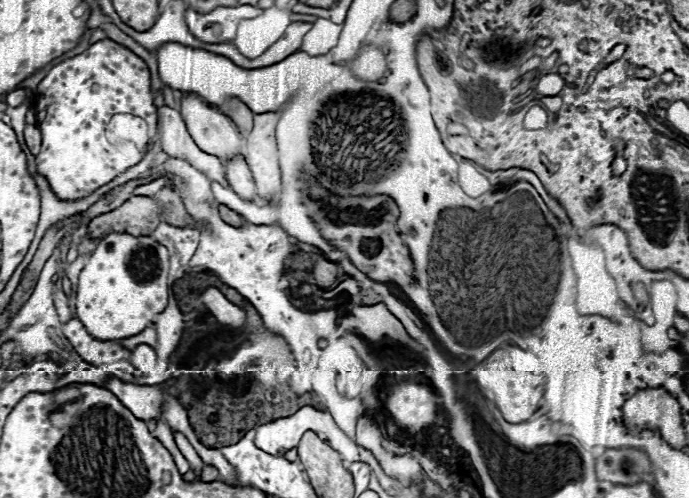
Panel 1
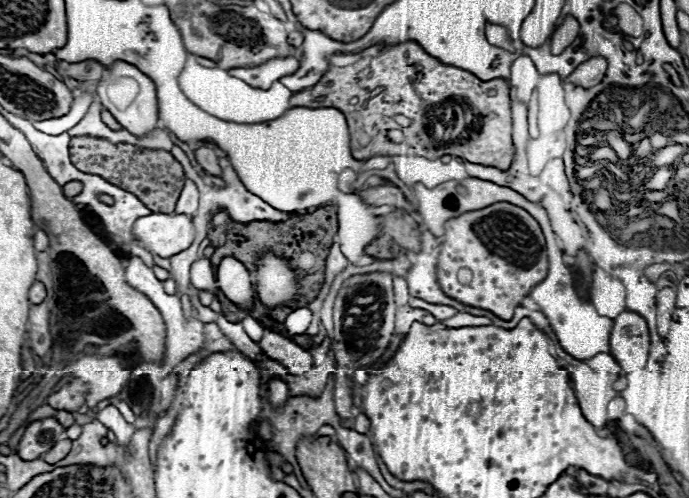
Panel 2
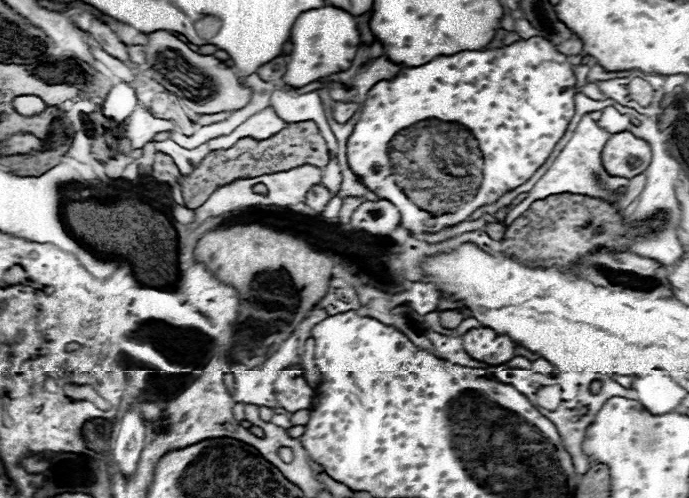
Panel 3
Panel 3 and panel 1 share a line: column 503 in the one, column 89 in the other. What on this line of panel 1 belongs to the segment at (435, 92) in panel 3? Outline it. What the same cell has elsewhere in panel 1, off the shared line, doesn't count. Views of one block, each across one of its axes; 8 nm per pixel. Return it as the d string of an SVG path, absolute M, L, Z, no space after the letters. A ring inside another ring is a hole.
M108 38L92 44L82 54L52 66L36 88L34 110L36 126L42 132L36 172L48 180L56 198L66 202L90 196L118 174L136 166L142 160L140 151L146 153L149 141L152 142L148 124L154 126L158 118L146 62L132 50ZM106 124L109 142L104 134ZM122 139L138 143L139 150L128 142L124 150L112 146Z

